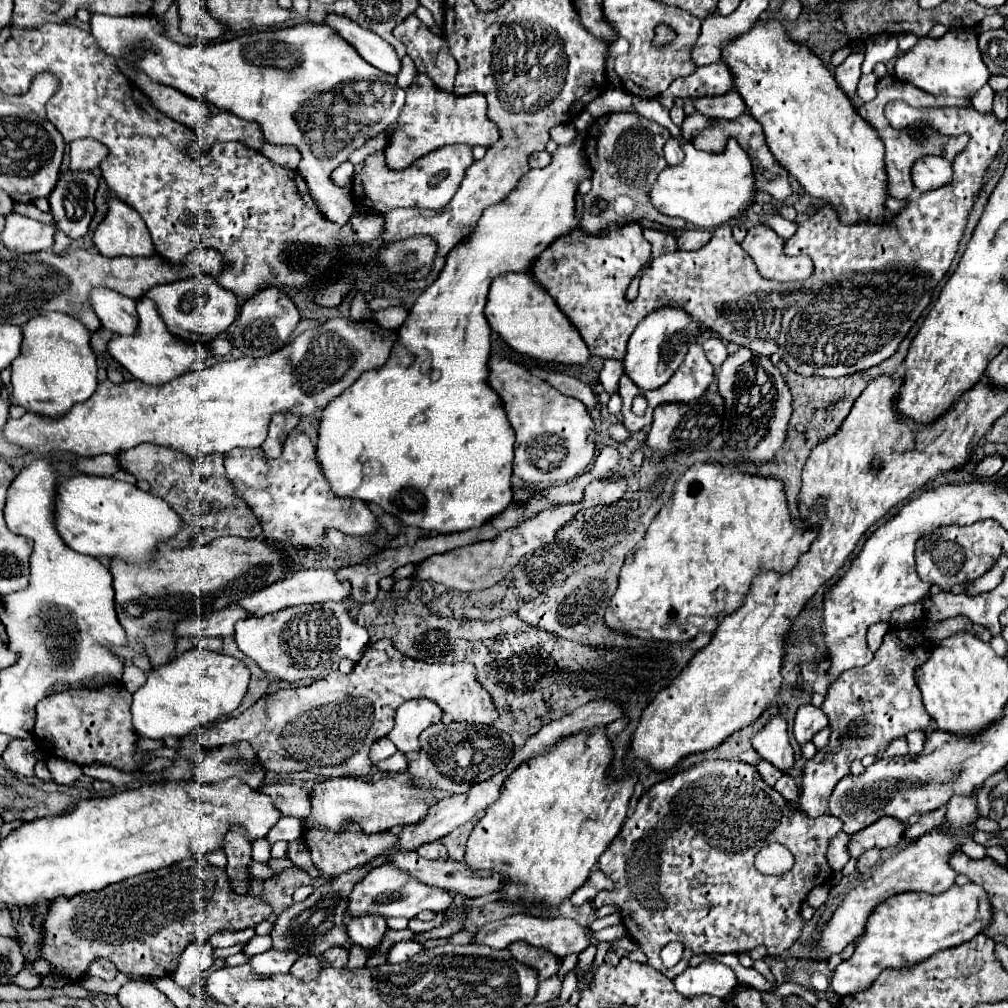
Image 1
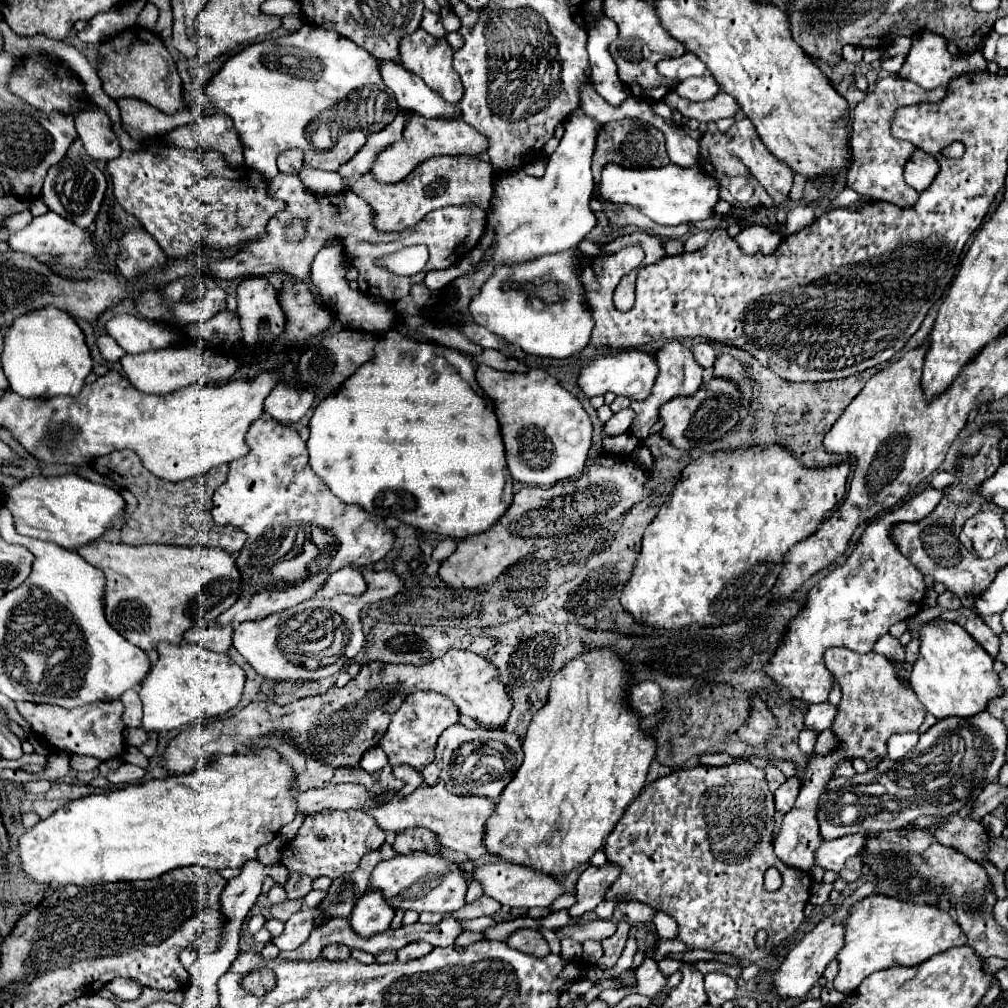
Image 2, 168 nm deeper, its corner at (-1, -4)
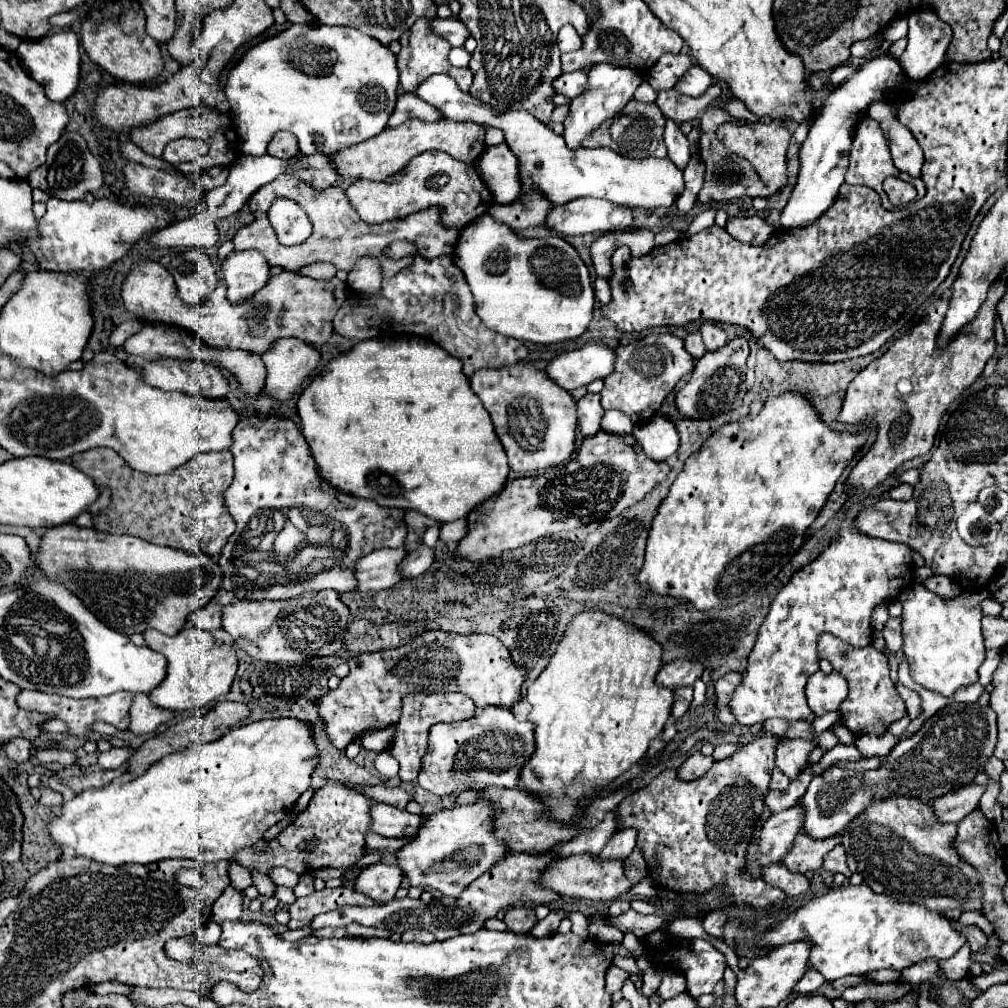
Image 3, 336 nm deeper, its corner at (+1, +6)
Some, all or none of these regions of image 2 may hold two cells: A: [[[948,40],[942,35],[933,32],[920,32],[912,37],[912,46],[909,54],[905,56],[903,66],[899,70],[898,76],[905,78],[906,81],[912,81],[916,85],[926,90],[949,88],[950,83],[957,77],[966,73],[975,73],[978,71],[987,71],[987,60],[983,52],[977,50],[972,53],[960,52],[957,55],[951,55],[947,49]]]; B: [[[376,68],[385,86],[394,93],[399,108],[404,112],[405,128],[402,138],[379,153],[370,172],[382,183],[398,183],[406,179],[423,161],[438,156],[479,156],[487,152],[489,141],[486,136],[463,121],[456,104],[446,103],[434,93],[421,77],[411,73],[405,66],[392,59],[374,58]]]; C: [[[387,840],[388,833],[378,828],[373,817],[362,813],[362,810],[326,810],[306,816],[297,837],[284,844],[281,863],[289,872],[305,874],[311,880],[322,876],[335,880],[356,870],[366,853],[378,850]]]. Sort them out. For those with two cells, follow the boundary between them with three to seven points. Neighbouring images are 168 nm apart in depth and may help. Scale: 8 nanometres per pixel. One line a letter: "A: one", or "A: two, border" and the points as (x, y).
A: one
B: two, border (403, 111), (405, 109), (413, 110), (429, 117), (452, 118), (459, 116)
C: one

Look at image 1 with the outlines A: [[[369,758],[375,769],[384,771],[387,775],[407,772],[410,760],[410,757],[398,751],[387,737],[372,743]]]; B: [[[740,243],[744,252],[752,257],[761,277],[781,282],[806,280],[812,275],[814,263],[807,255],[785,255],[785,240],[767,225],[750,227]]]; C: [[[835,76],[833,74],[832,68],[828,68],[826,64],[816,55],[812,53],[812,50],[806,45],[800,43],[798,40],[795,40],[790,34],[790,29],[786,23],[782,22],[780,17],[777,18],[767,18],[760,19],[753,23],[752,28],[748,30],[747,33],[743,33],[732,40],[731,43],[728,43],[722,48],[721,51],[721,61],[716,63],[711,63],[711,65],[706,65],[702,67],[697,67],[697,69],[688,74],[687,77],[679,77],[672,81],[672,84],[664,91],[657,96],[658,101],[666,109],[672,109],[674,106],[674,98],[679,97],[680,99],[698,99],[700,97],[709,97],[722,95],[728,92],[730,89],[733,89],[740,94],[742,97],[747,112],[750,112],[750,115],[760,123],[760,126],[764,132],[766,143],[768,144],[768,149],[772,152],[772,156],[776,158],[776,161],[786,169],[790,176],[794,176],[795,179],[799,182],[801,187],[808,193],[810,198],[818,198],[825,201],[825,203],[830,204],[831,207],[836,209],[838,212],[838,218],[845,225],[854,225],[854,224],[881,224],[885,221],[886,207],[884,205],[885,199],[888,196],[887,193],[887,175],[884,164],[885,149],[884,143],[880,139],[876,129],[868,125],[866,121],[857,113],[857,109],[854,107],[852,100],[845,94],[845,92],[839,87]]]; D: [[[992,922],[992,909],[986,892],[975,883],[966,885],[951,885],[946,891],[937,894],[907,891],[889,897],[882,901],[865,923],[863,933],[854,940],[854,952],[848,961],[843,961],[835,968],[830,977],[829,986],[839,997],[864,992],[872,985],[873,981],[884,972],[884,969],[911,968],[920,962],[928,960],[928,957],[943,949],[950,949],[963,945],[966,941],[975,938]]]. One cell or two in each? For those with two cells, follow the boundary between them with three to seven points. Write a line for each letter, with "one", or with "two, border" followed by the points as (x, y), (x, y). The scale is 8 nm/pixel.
A: two, border (396, 749), (390, 756), (380, 760), (375, 767)
B: one
C: two, border (722, 59), (731, 75), (733, 87)
D: one

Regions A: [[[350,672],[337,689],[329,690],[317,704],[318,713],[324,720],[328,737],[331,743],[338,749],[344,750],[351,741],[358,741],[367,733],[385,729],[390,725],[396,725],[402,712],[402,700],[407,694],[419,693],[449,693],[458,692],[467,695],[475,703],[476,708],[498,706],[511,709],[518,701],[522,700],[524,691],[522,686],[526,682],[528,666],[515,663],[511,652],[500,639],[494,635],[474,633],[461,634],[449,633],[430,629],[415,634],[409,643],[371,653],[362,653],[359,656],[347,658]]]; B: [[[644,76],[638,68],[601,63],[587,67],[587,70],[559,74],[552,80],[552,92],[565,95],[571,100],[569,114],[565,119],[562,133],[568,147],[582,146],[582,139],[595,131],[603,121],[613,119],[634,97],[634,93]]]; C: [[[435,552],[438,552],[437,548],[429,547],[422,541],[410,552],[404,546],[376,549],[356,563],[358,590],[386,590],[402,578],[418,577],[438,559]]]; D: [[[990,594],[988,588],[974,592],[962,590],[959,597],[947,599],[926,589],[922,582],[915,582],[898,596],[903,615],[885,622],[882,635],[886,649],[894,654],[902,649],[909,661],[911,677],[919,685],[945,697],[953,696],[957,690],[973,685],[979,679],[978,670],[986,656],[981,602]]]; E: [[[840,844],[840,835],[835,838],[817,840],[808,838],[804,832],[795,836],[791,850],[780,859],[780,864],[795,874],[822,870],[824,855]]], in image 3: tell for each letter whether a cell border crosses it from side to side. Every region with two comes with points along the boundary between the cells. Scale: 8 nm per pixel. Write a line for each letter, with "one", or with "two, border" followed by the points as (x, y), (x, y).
A: one
B: two, border (587, 70), (587, 80), (583, 90), (572, 100)
C: two, border (408, 552), (398, 565), (399, 573), (402, 577)
D: two, border (901, 617), (901, 633), (902, 648)
E: one

